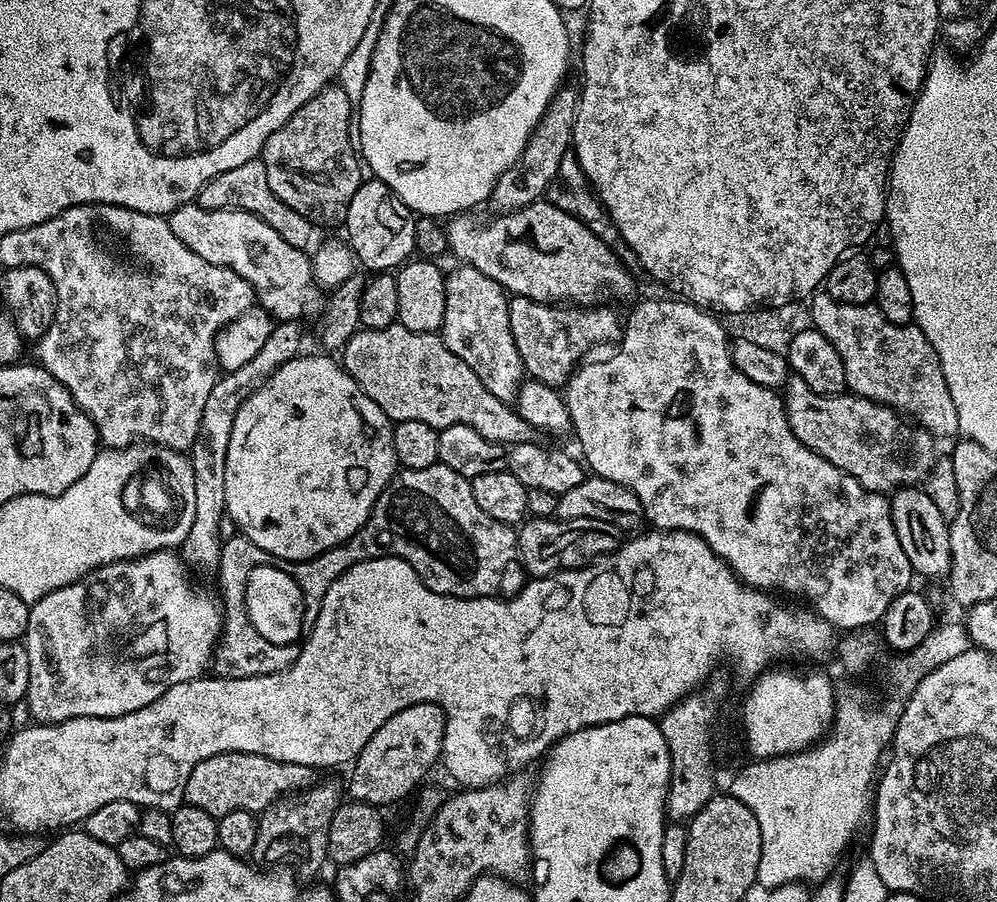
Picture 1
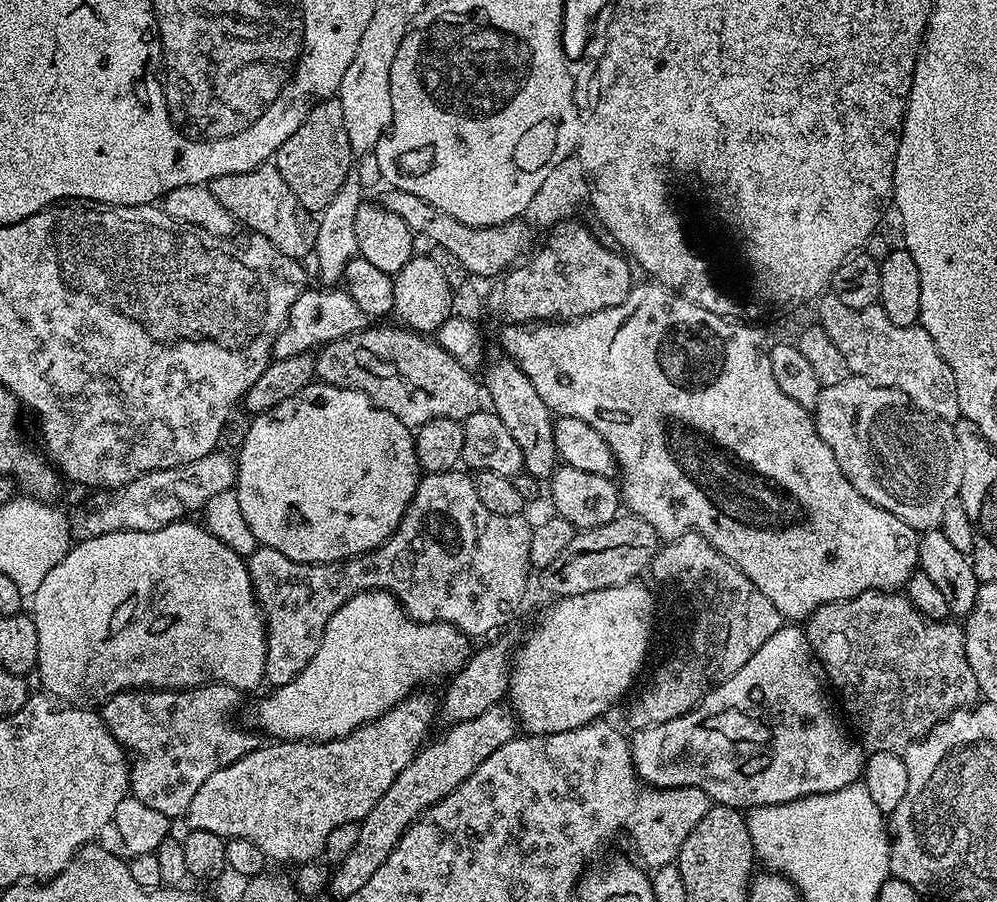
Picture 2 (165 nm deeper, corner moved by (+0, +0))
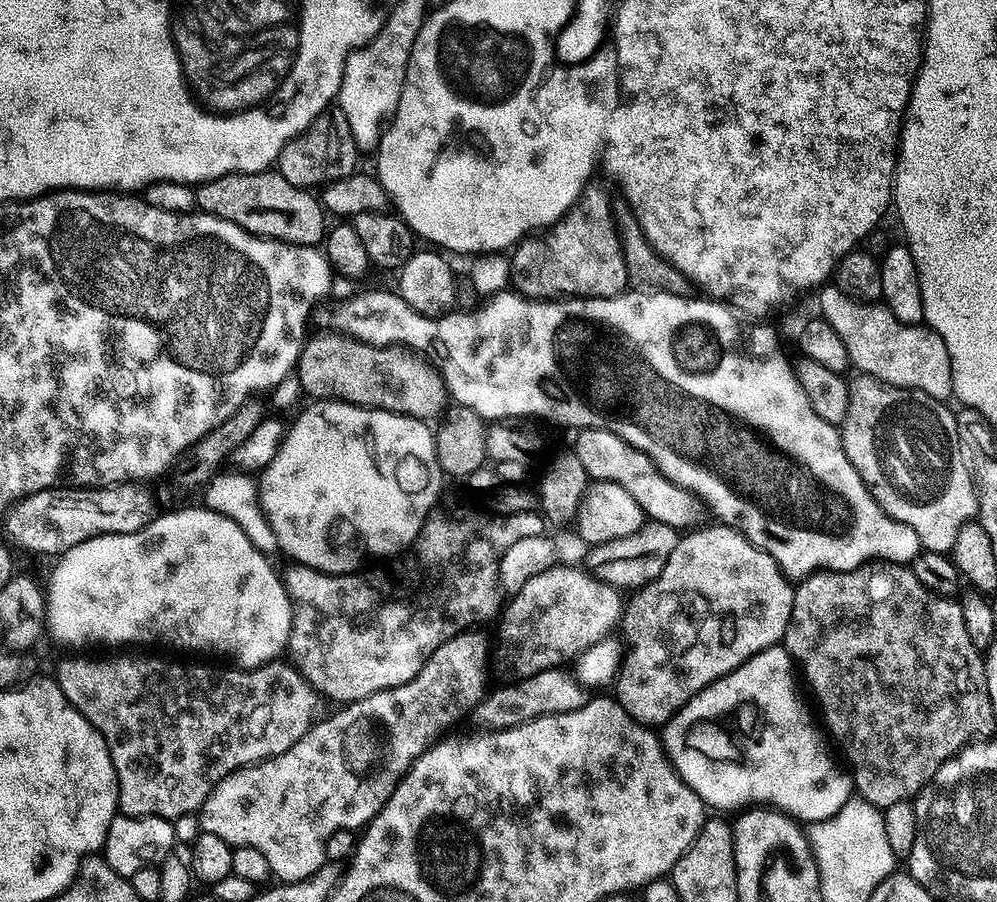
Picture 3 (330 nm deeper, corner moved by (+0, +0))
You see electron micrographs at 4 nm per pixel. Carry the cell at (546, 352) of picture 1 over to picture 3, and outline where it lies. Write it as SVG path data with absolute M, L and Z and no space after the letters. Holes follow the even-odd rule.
M589 186L584 189L583 194L576 200L576 205L559 222L553 224L543 234L532 234L521 240L510 252L510 259L512 261L511 287L519 292L521 296L528 296L532 300L551 300L553 298L567 298L569 296L618 296L621 292L625 291L629 287L628 271L626 270L626 258L622 254L620 231L616 228L615 214L612 213L613 203L613 197L608 197L606 189Z

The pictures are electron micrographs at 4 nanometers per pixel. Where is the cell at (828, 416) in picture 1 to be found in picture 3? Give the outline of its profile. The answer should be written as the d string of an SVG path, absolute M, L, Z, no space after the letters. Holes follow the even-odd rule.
M863 374L853 377L848 385L848 418L840 428L846 458L850 458L862 482L868 484L878 506L882 506L890 518L910 526L910 530L918 534L923 551L951 553L958 532L964 524L975 521L978 516L976 482L972 478L965 449L960 449L960 428L956 425L955 414L948 409L945 401L930 398L930 394L922 390L883 384L878 378Z

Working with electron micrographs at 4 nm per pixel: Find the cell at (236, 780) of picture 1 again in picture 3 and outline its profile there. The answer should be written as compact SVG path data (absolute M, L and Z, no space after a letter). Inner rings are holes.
M465 630L456 636L451 636L446 642L442 642L442 646L438 646L438 650L434 650L434 654L430 654L430 658L426 658L422 670L418 670L418 674L414 674L414 678L410 678L410 682L406 682L402 686L394 686L390 690L382 690L378 694L370 694L370 698L362 698L353 704L337 707L335 709L337 712L333 716L326 717L327 715L325 715L323 718L317 719L316 723L308 729L308 732L302 734L302 738L298 738L298 742L294 742L294 746L290 746L290 750L286 750L269 760L264 760L261 764L252 764L248 768L240 768L234 774L222 778L222 782L218 782L218 786L214 786L214 790L200 808L198 813L199 831L218 834L218 838L222 838L228 844L237 848L254 846L254 850L259 850L266 857L266 862L270 862L270 870L277 881L285 884L296 884L299 880L310 880L312 875L326 863L324 851L326 850L327 839L335 831L343 828L363 829L378 814L378 810L382 810L382 806L388 801L390 794L396 788L397 780L407 772L413 761L428 748L428 745L443 737L451 729L448 727L451 724L458 723L467 712L468 715L475 713L476 707L484 699L490 688L490 683L488 684L490 640L488 644L487 634L480 631L484 630Z

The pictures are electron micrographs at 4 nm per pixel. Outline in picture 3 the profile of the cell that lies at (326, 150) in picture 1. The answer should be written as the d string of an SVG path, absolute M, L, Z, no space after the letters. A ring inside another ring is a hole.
M329 106L322 114L318 114L318 118L314 118L314 122L310 122L305 132L286 142L286 146L282 146L278 170L282 178L290 182L290 186L314 190L357 171L356 155L358 149L354 134L350 134L350 122L346 122L343 107Z

